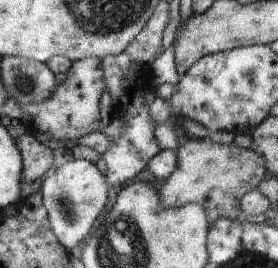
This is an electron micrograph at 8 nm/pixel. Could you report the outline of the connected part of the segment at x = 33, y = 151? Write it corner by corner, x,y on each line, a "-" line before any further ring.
28,131
18,138
18,149
24,158
23,180
27,184
41,182
53,166
53,150
38,142
33,131

